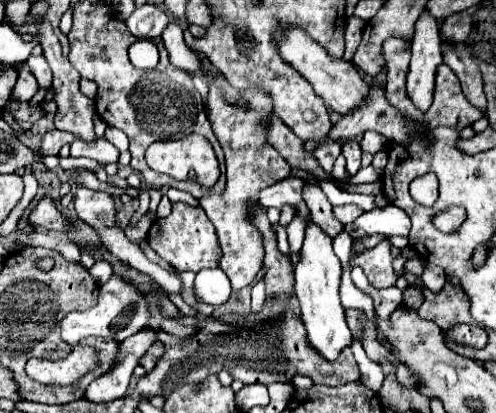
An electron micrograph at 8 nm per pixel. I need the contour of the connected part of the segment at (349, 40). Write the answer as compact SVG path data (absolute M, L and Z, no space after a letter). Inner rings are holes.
M357 17L347 19L347 25L345 25L345 55L343 55L343 59L347 59L347 61L353 59L355 51L357 51L357 45L361 41L363 27L365 27L365 21L361 21Z

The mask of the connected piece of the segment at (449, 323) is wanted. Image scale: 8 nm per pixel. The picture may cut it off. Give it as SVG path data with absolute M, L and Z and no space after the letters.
M445 283L443 291L433 295L423 285L423 295L425 295L425 303L417 309L417 313L423 319L429 319L435 325L439 325L439 329L443 333L447 333L451 327L455 327L459 323L473 323L475 321L469 313L467 295L461 287L453 287L453 285Z

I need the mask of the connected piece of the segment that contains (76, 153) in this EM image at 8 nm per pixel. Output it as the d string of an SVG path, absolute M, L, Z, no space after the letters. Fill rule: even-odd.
M75 139L71 143L71 157L91 157L101 165L107 165L107 163L117 163L119 151L107 139L95 139L89 143Z

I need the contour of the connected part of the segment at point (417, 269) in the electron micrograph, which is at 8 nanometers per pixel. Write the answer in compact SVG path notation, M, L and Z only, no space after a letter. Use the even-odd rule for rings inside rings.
M414 257L408 260L404 265L404 272L412 273L417 276L421 276L426 262L423 261L420 257Z

